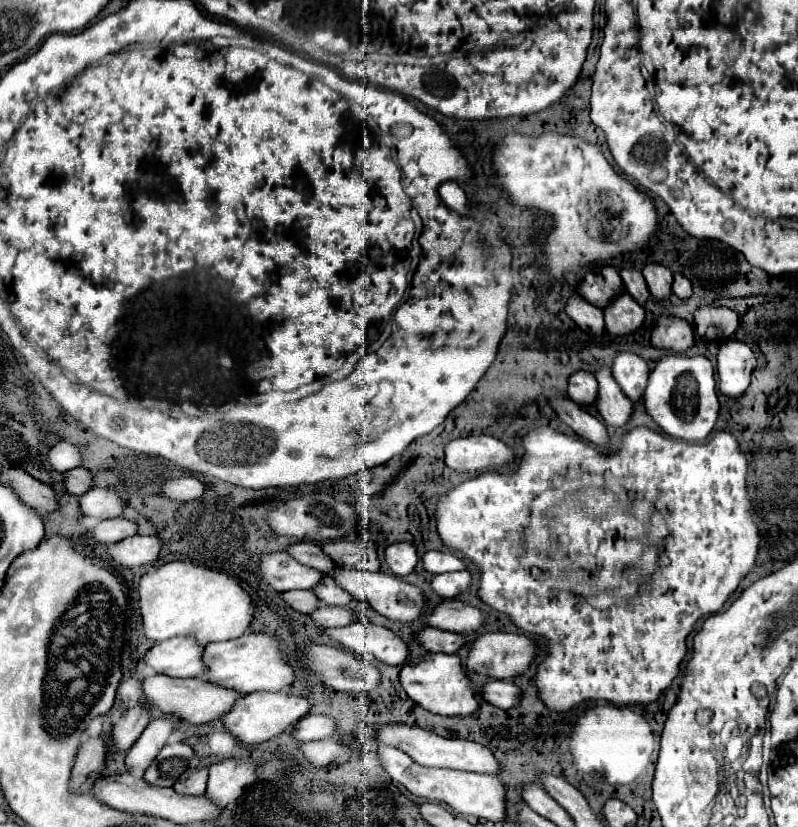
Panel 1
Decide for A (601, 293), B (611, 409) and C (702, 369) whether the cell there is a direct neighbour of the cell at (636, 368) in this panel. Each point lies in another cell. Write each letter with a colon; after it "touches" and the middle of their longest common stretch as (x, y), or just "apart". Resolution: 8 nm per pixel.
A: apart
B: touches (621, 388)
C: touches (647, 382)

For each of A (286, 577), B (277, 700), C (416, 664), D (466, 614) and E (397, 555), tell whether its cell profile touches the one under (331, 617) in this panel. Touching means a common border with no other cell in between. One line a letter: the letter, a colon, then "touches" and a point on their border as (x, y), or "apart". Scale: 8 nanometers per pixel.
A: apart
B: apart
C: apart
D: apart
E: apart

